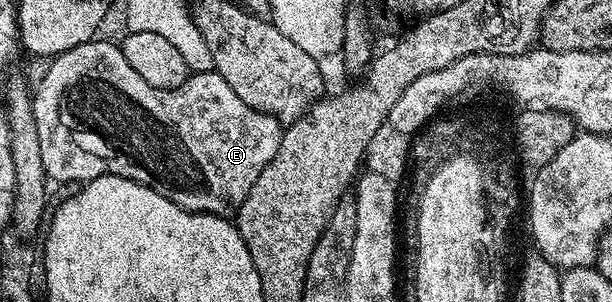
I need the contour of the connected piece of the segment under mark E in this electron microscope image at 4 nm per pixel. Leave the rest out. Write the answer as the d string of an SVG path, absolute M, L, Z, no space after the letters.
M96 38L59 53L52 57L48 64L49 69L42 74L41 81L37 84L37 92L35 88L32 97L35 130L39 130L39 154L43 154L43 170L50 181L58 180L61 184L76 185L78 182L94 180L100 176L122 176L155 190L155 194L163 194L163 198L171 198L175 206L183 206L189 212L210 212L212 216L225 216L241 207L255 178L259 178L263 166L267 166L267 162L271 162L271 158L275 158L279 150L283 131L281 121L266 112L247 106L247 102L243 102L243 98L239 98L239 94L235 94L235 90L231 90L231 86L227 86L227 82L223 82L221 75L215 71L194 72L186 78L183 86L178 88L156 88L143 82L143 78L139 78L139 74L131 70L131 62L127 62L118 45Z

